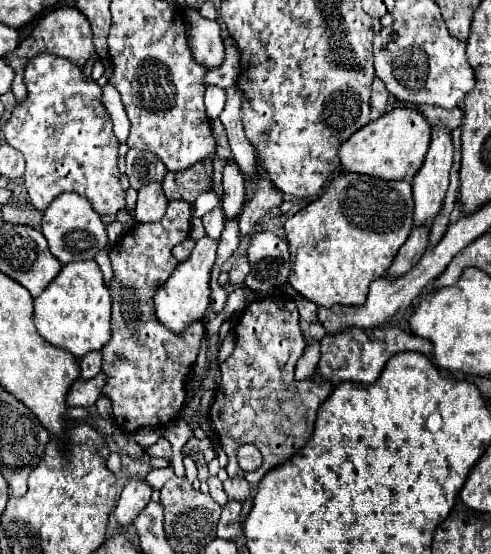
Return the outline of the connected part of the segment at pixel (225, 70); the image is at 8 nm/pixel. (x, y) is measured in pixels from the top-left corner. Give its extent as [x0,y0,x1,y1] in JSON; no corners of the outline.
[205,38,239,88]

